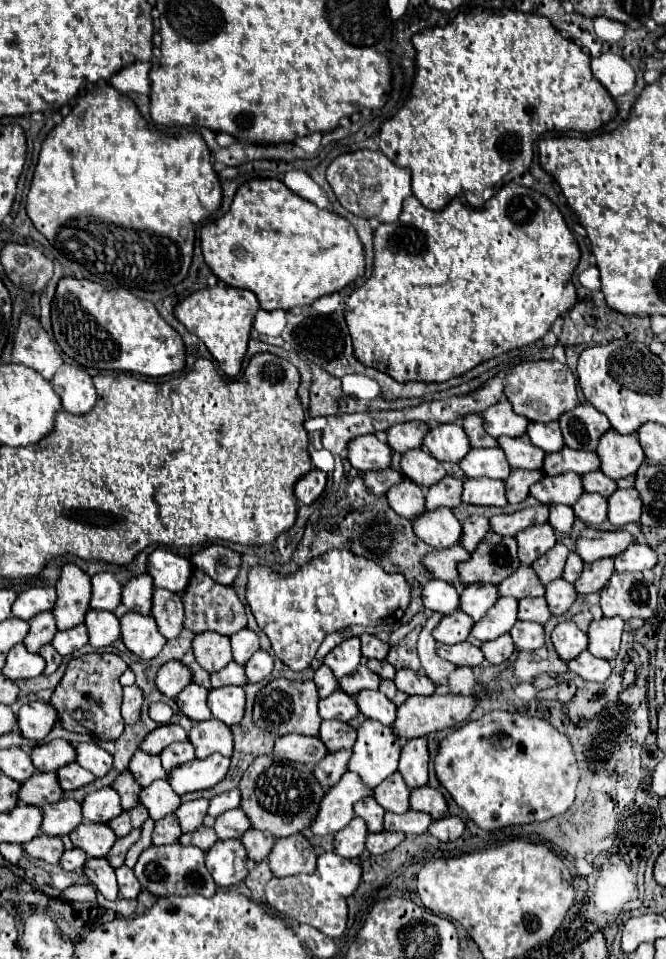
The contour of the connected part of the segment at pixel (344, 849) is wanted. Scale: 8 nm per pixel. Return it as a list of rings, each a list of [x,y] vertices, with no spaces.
[[[354,817],[348,827],[338,831],[334,835],[334,851],[346,859],[358,857],[366,849],[366,837],[368,837],[368,827],[364,819]]]

